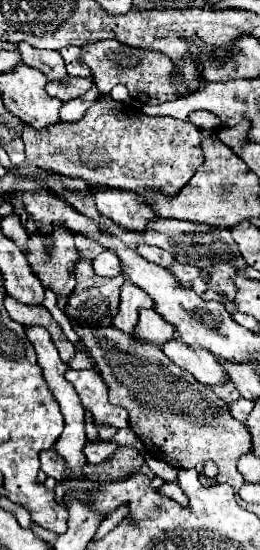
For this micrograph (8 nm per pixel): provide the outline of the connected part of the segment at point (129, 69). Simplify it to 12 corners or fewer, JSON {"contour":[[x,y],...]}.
{"contour":[[82,48],[100,94],[124,84],[142,104],[176,100],[172,76],[196,92],[196,62],[128,48]]}

